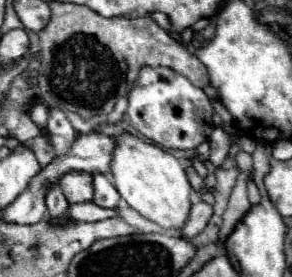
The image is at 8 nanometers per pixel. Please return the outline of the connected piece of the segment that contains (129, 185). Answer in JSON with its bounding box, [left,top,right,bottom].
[111,133,191,229]

